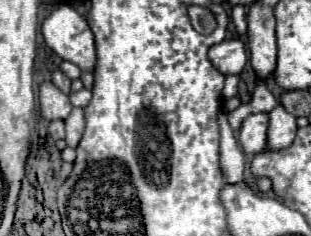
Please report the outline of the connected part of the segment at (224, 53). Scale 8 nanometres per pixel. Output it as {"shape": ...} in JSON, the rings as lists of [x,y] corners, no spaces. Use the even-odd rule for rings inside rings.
{"shape":[[[239,38],[223,40],[221,44],[209,48],[209,60],[223,74],[239,74],[247,62],[245,42]]]}

